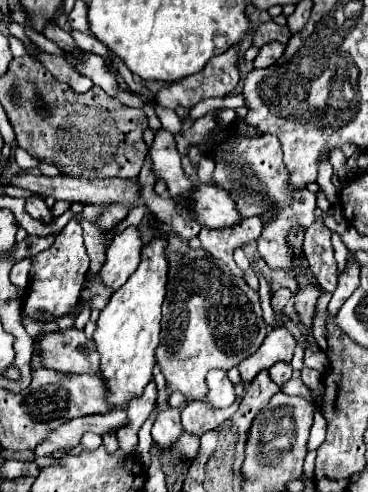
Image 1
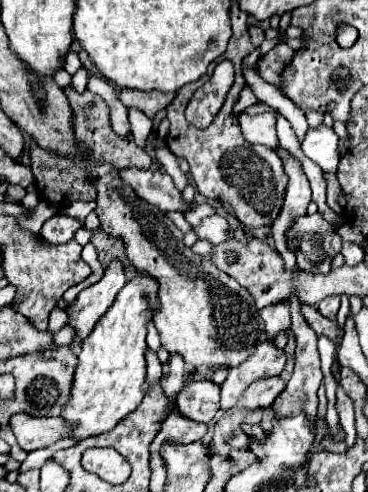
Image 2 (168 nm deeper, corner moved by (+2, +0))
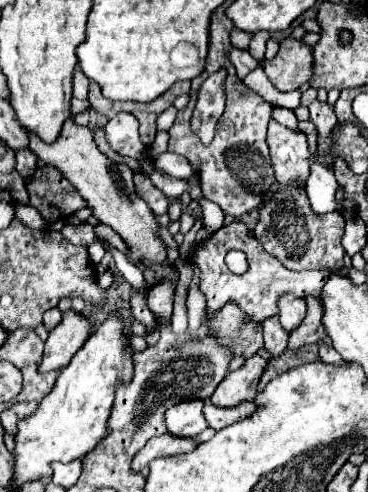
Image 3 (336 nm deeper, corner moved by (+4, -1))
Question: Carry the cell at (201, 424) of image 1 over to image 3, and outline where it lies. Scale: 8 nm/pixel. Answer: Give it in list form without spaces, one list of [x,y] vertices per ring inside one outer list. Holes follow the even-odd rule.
[[[156,436],[152,440],[148,440],[148,444],[136,452],[134,460],[132,460],[132,472],[138,472],[142,476],[148,474],[148,464],[154,458],[162,458],[162,456],[176,456],[176,454],[186,454],[190,450],[194,450],[194,442],[190,440],[176,440],[174,436]]]

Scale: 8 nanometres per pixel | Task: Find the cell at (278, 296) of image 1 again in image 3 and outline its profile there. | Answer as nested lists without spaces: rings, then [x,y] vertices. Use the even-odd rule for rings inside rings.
[[[278,318],[264,320],[262,330],[264,330],[264,348],[270,352],[272,358],[280,356],[280,354],[286,350],[286,344],[288,344],[288,332],[280,326]]]

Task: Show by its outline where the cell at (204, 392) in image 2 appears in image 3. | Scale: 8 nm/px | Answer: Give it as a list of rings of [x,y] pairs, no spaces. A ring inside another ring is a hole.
[[[202,400],[184,402],[184,404],[172,406],[166,412],[166,428],[168,428],[168,434],[182,436],[182,438],[192,438],[192,436],[200,434],[202,430],[206,430],[204,416],[200,416],[202,406],[204,406]]]

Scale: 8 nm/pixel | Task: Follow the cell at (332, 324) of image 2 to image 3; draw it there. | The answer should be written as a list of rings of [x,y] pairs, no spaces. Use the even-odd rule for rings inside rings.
[[[282,294],[278,300],[280,308],[280,324],[286,330],[292,330],[300,324],[300,320],[306,316],[306,302],[294,294]]]

